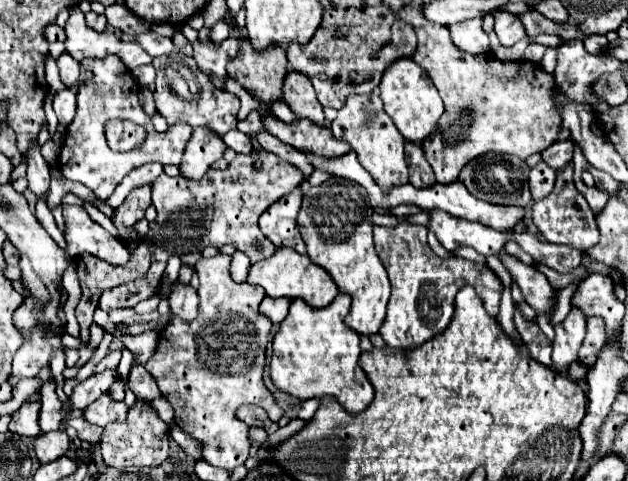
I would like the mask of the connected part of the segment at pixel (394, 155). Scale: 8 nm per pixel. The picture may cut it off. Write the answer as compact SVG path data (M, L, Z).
M378 93L350 95L346 105L338 111L338 117L330 123L330 131L332 135L336 135L336 139L346 141L352 151L356 151L360 165L372 175L372 179L382 187L382 191L408 183L404 139L400 139L392 119L388 119L386 111L382 109L382 99Z

